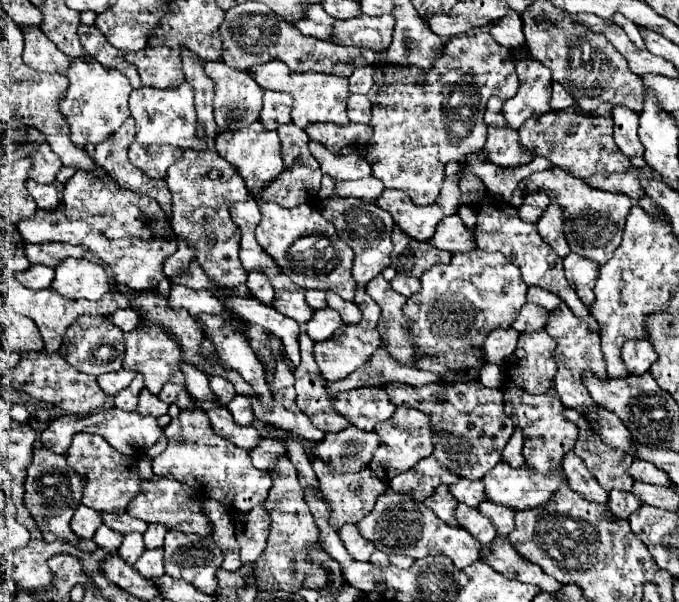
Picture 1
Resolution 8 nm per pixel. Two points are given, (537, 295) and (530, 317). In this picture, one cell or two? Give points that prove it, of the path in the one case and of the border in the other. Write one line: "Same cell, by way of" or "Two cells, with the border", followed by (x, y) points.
Two cells, with the border (527, 302), (542, 306), (544, 309), (546, 309), (546, 311), (549, 312)

